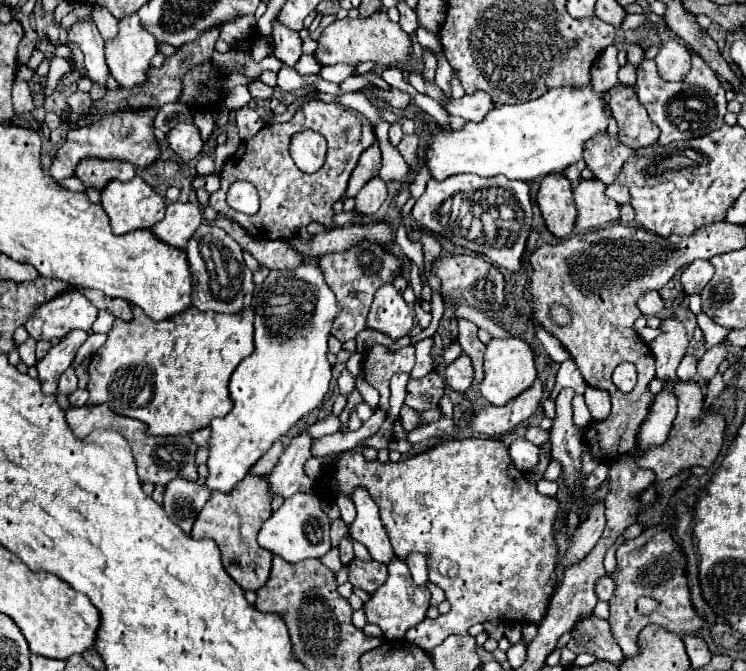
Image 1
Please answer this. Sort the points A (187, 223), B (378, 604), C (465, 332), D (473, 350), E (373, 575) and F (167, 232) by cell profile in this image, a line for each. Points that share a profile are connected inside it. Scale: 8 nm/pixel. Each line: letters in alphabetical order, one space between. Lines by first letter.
A F
B
C D
E

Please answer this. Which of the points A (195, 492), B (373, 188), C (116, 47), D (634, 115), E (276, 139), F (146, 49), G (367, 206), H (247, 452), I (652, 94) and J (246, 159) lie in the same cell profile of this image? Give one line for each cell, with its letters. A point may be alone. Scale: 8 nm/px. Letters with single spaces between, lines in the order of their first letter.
A
B G
C F
D
E J
H
I

